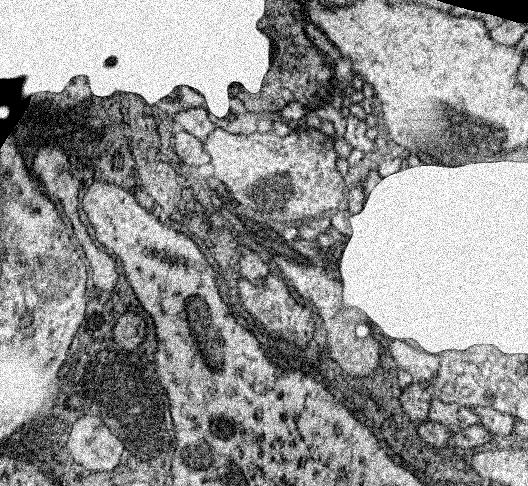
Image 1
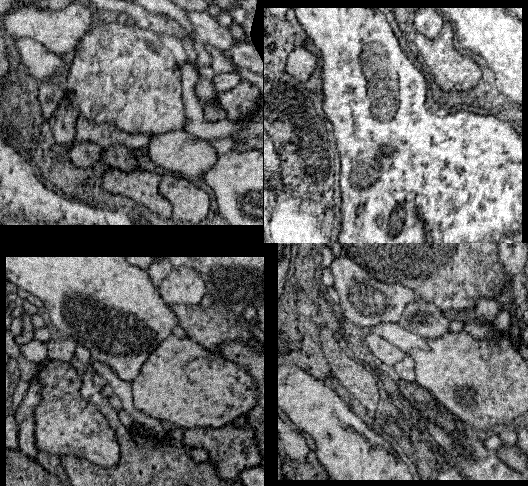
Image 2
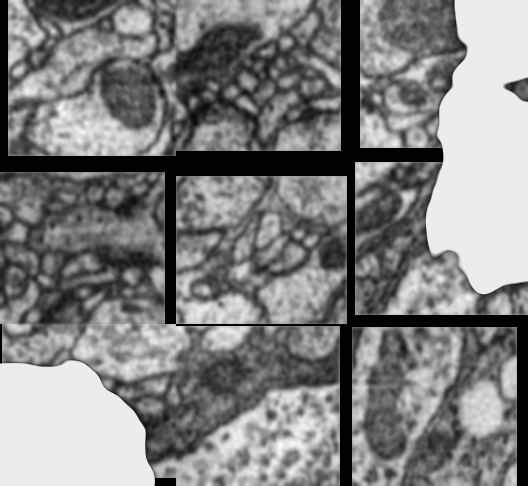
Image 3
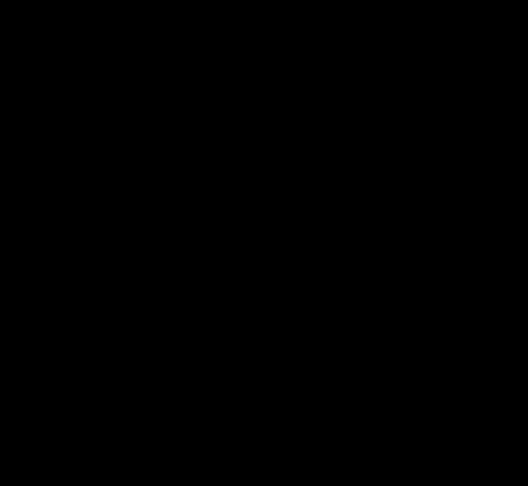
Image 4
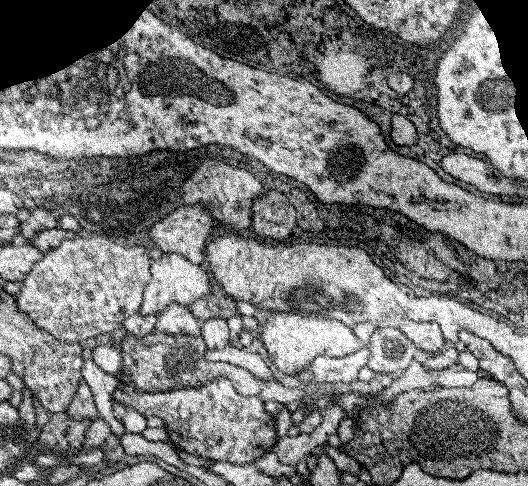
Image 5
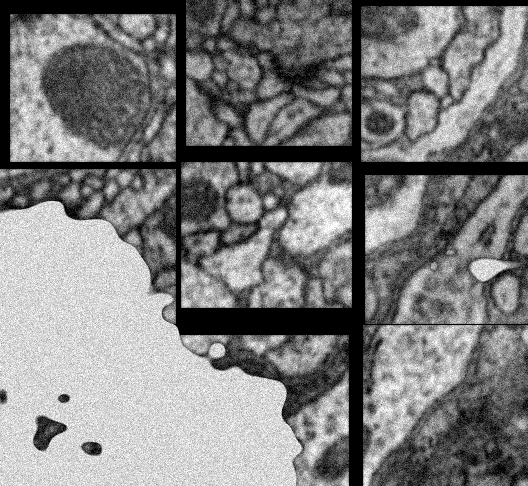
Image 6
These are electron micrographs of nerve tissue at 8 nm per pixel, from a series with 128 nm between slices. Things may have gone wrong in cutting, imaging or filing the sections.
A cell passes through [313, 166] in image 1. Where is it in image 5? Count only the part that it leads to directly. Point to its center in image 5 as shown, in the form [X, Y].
[291, 340]

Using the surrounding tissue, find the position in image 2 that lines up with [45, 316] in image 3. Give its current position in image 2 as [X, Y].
[202, 55]

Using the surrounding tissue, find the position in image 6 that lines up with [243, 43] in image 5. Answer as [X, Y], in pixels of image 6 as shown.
[420, 453]

